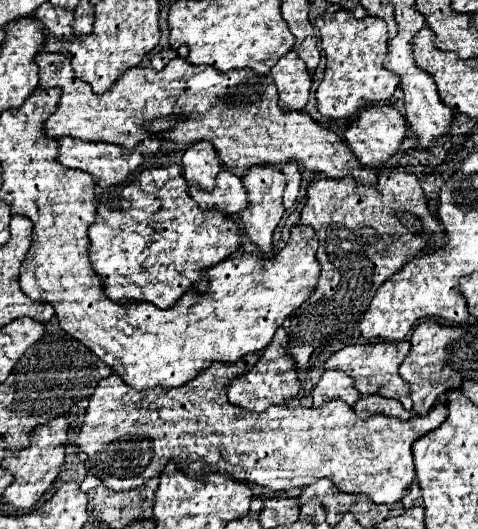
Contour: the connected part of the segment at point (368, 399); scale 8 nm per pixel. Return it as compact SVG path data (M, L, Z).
M361 396L353 410L359 414L359 416L367 416L367 414L387 414L387 416L397 416L401 420L409 420L411 418L411 412L405 410L397 400L393 398L385 398L385 396Z

